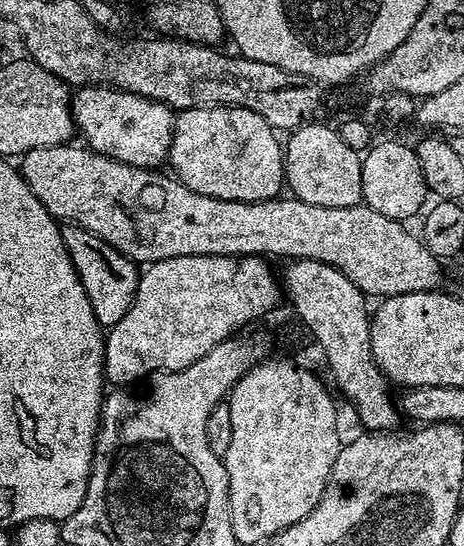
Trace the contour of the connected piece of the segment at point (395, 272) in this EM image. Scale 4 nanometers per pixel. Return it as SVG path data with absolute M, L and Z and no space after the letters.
M84 144L73 145L44 146L43 148L35 148L31 152L20 155L19 169L23 180L27 180L31 192L35 192L35 196L39 196L39 200L45 205L47 212L51 212L51 216L57 219L58 223L76 224L87 228L87 232L91 232L95 236L107 240L107 244L111 244L111 248L115 248L115 252L127 256L135 263L148 264L150 262L158 262L159 260L171 260L175 256L195 256L196 254L224 254L226 256L270 256L269 254L274 254L277 258L285 258L284 260L306 258L307 260L319 260L323 264L331 264L336 270L343 272L343 276L347 276L347 280L351 280L351 284L359 287L362 294L366 296L374 294L377 300L384 300L391 296L406 294L407 292L427 292L428 290L438 289L442 285L440 283L441 266L443 266L442 259L436 258L425 247L425 243L421 241L420 237L414 231L412 234L405 227L408 225L404 221L392 218L391 216L383 216L383 212L375 212L375 208L371 208L370 206L362 204L360 206L352 206L351 208L319 208L319 204L307 204L303 200L292 196L268 198L265 202L219 200L211 196L203 196L199 192L191 192L191 188L187 188L183 183L178 182L176 177L170 176L168 173L166 173L167 175L157 174L161 172L153 168L144 170L138 166L123 164L114 158L96 154L94 150L89 149Z

